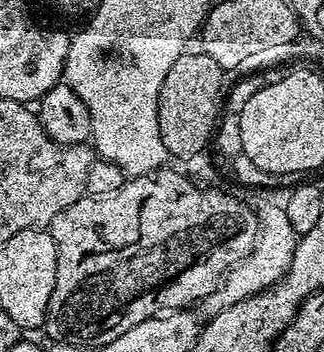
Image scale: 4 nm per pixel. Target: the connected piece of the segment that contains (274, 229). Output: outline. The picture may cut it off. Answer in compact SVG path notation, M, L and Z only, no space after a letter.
M281 204L270 205L266 210L261 210L260 240L253 251L227 273L222 280L222 286L209 297L208 305L211 305L211 310L217 311L241 301L249 301L251 297L273 289L285 278L290 264L294 262L294 249L298 245L298 238L299 234L294 232L292 223L288 223L288 215Z

